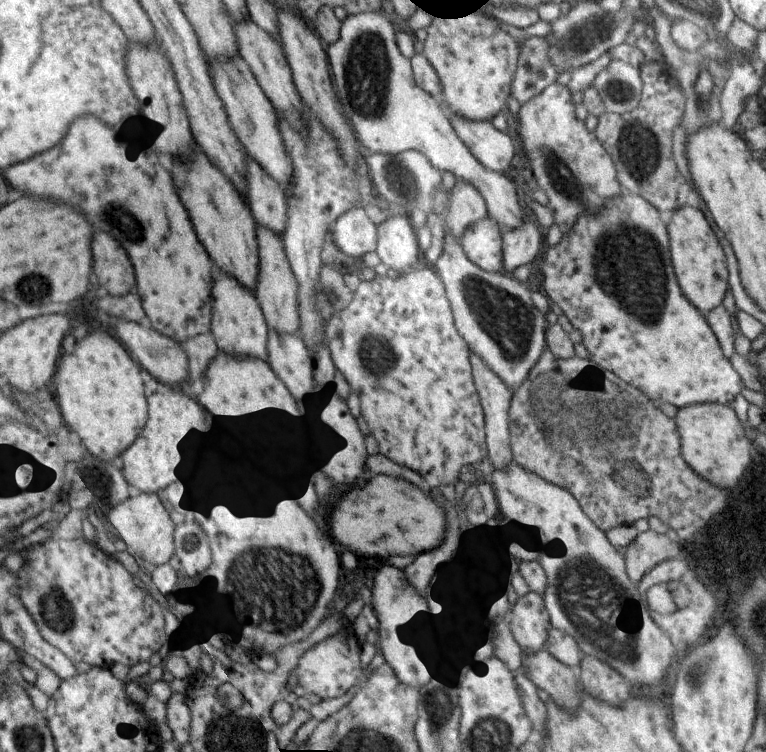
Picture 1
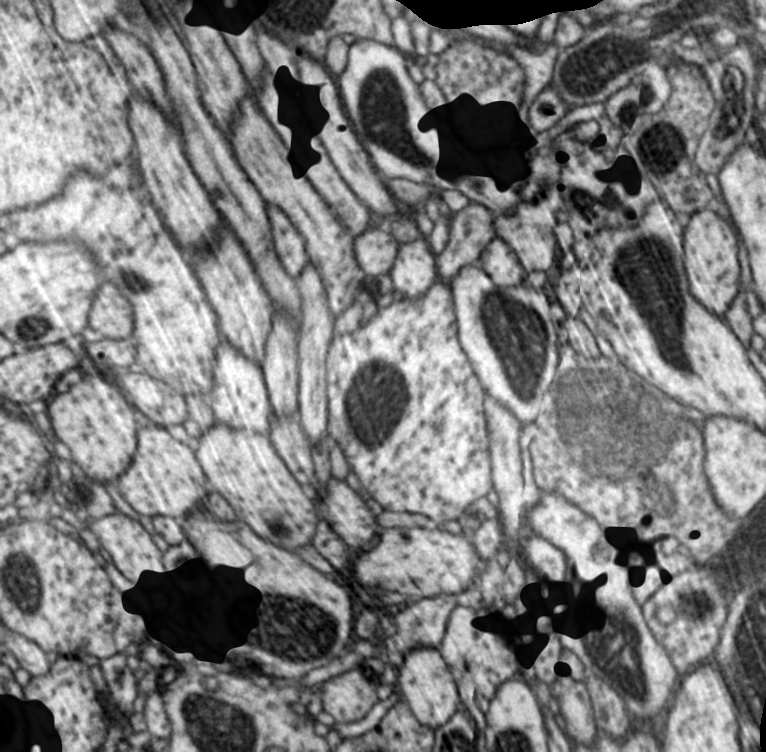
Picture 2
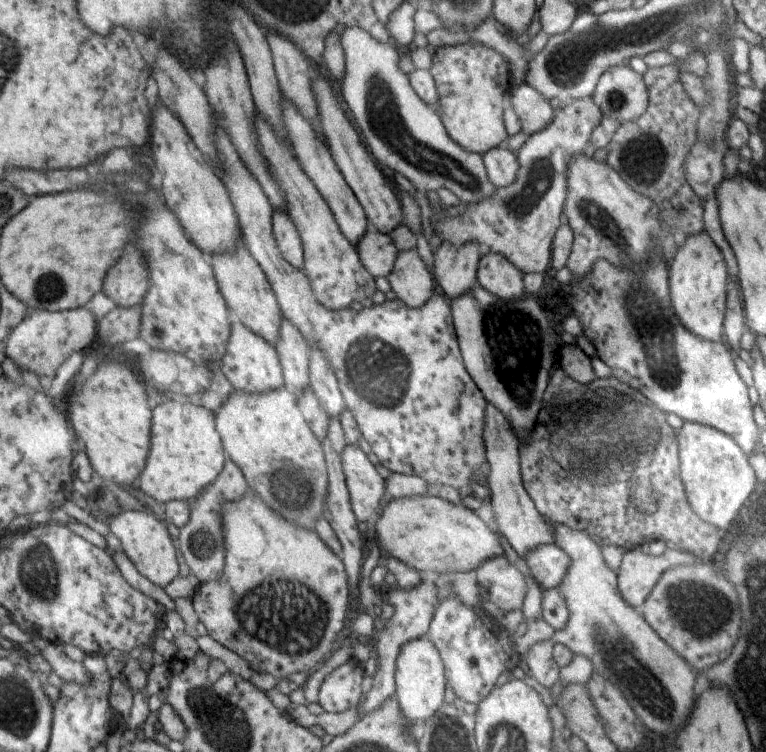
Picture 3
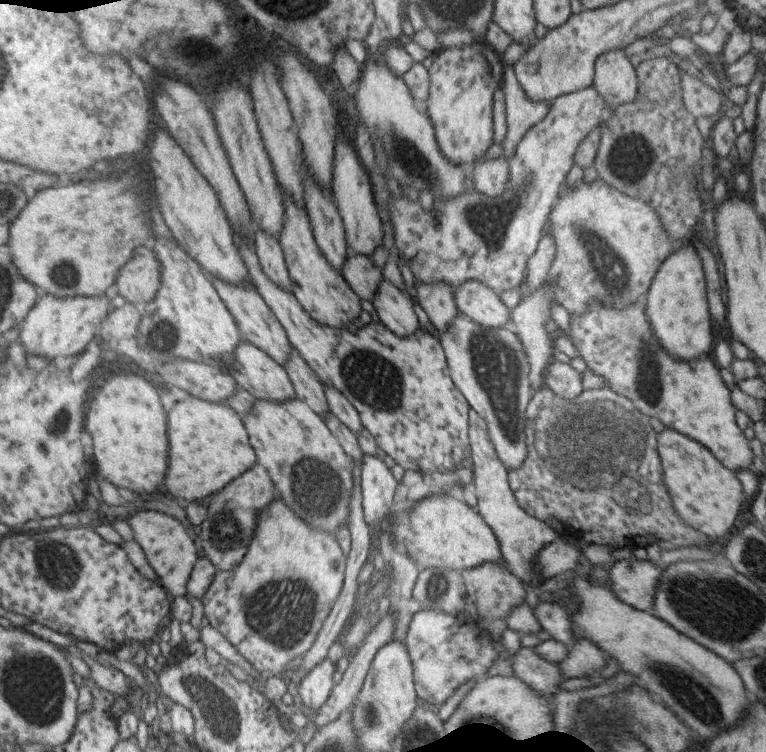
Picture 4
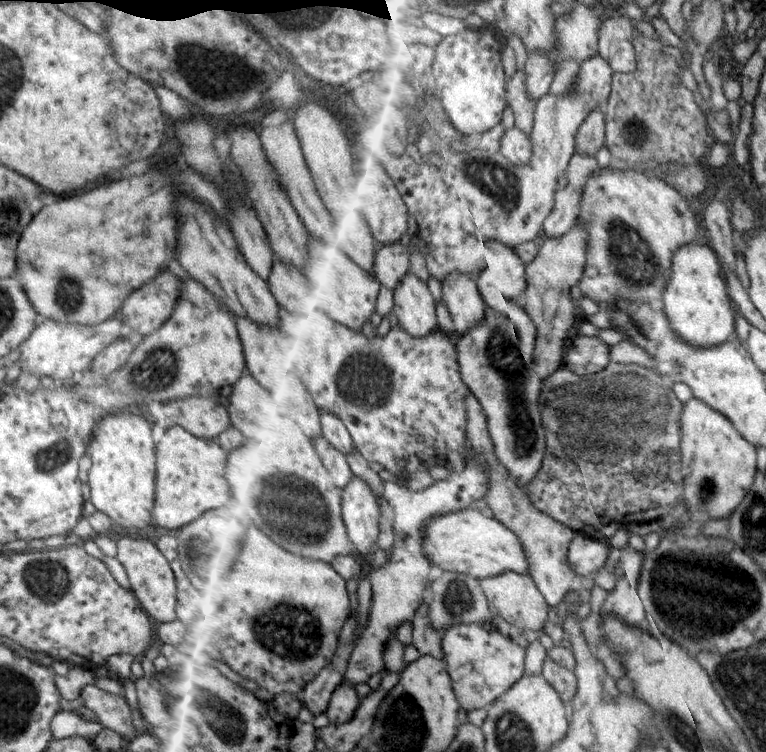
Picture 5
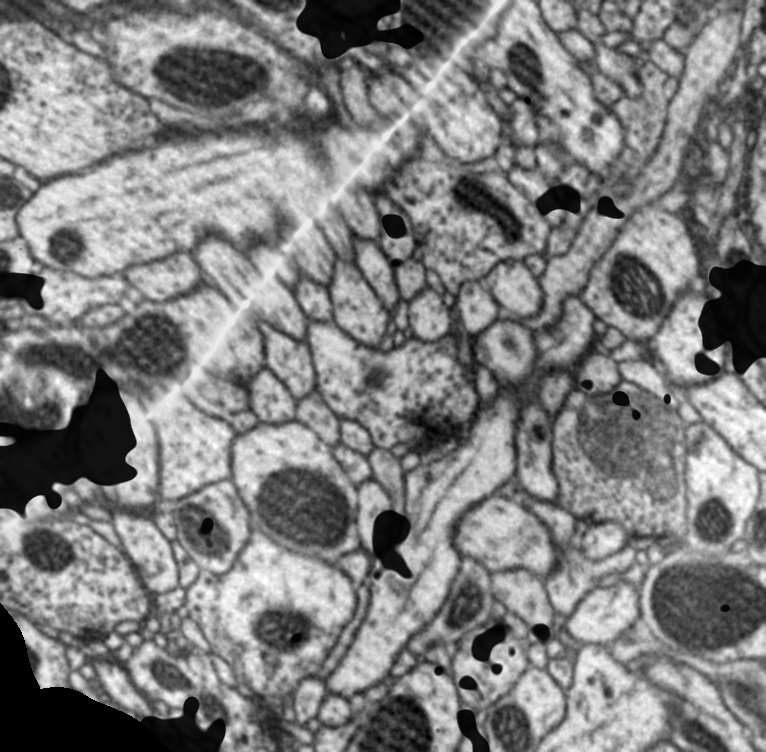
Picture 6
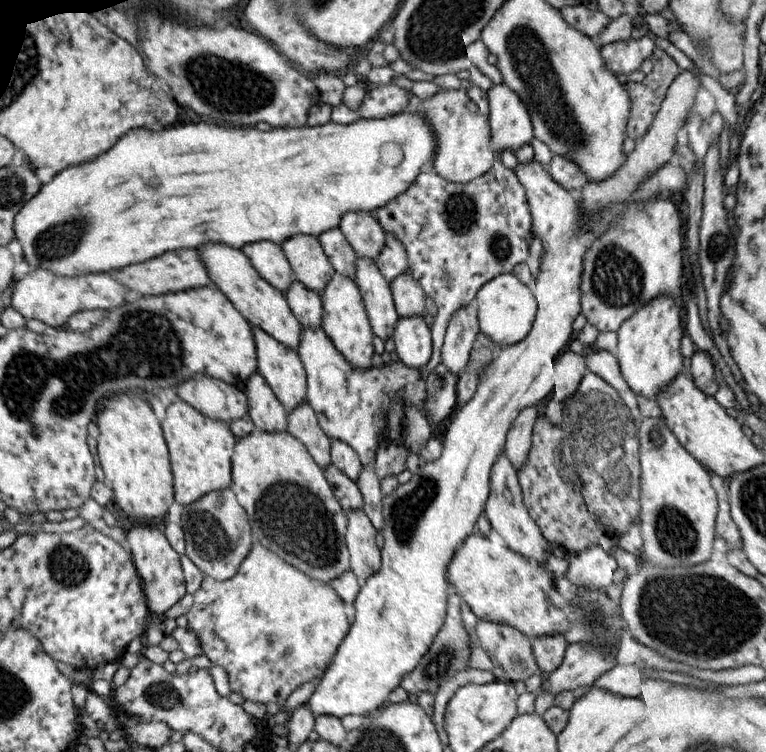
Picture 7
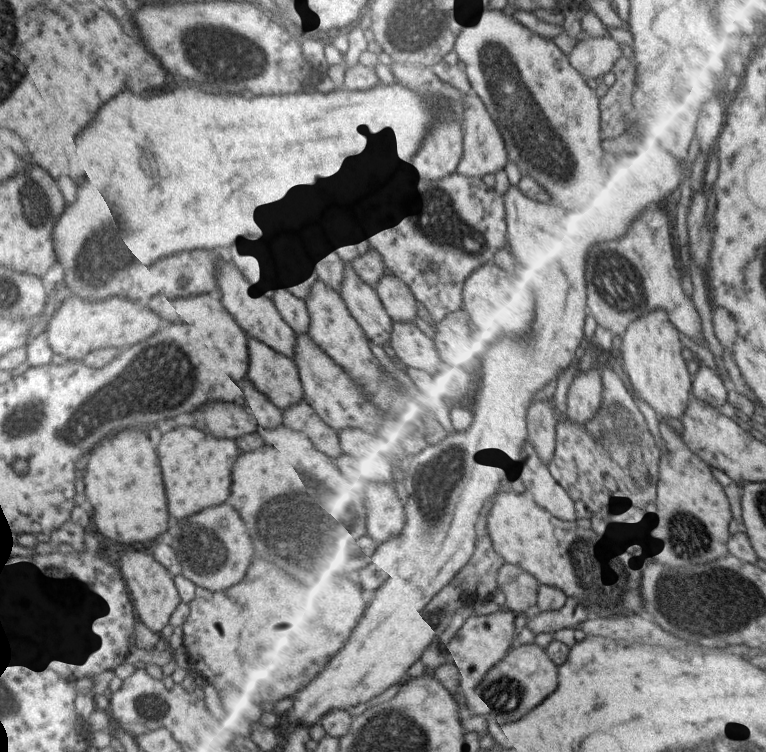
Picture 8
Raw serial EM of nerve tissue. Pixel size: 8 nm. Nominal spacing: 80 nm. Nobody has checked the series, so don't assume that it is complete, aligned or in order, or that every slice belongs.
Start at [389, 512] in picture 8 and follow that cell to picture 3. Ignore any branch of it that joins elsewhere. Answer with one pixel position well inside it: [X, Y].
[366, 486]

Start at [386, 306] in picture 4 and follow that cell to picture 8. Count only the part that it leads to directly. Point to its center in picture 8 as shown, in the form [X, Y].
[415, 349]

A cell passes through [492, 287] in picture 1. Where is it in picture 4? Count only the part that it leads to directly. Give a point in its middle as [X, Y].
[486, 367]

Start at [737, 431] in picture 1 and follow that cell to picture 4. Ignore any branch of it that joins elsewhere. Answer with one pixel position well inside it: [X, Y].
[703, 491]

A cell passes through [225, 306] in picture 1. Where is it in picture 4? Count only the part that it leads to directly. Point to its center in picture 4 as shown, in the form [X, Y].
[262, 374]

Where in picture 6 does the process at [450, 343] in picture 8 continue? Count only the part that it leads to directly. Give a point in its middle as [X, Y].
[477, 311]

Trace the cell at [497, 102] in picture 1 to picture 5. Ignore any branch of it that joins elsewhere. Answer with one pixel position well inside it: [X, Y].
[470, 85]

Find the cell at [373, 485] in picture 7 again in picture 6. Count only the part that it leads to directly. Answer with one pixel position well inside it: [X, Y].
[387, 470]

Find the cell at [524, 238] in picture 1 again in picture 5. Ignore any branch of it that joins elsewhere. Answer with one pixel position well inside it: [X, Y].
[465, 223]

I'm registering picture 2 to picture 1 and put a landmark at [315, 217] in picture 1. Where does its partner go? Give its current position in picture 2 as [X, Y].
[329, 237]

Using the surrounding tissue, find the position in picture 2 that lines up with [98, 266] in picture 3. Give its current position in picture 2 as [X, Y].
[85, 303]

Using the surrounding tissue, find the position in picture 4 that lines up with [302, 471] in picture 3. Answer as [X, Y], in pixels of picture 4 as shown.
[327, 466]

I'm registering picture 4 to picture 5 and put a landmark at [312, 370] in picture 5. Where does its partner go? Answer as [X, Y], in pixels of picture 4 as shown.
[321, 371]

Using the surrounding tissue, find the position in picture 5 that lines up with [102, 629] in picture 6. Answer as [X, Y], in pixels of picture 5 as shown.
[100, 658]

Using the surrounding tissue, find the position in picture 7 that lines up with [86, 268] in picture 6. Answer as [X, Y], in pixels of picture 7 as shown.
[73, 277]

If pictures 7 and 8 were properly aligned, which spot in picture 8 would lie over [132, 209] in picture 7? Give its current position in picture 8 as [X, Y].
[136, 203]

